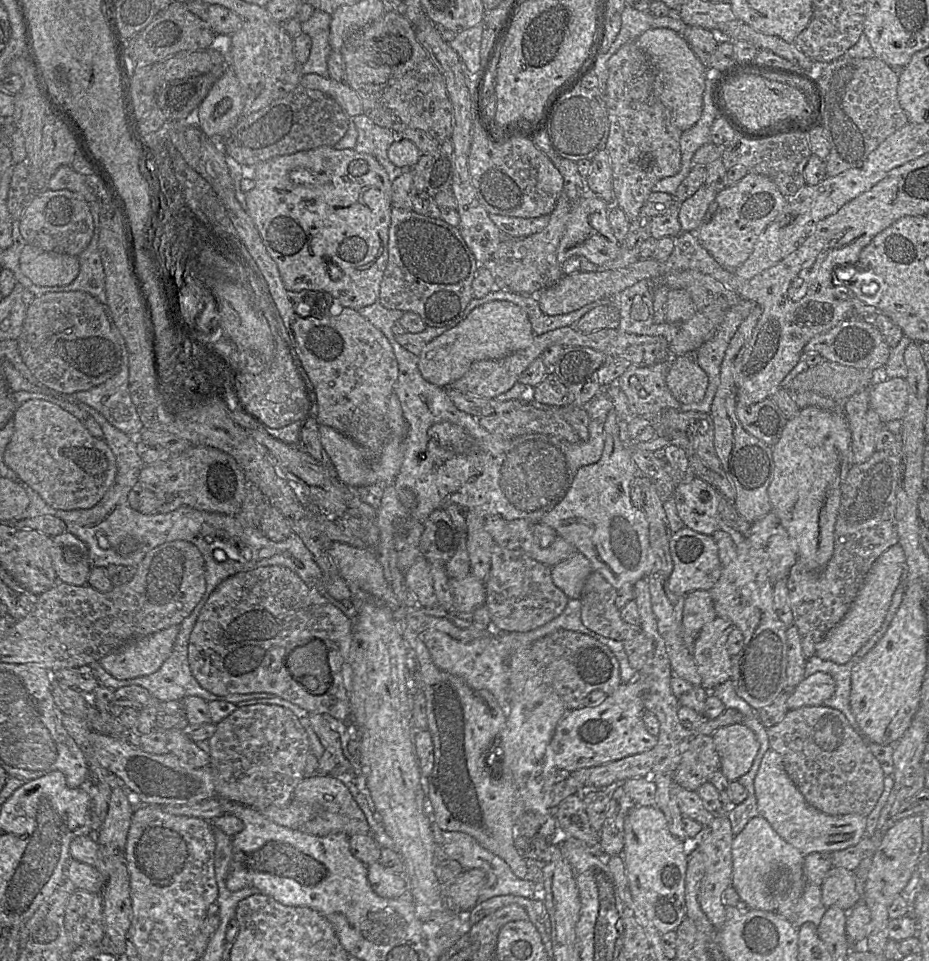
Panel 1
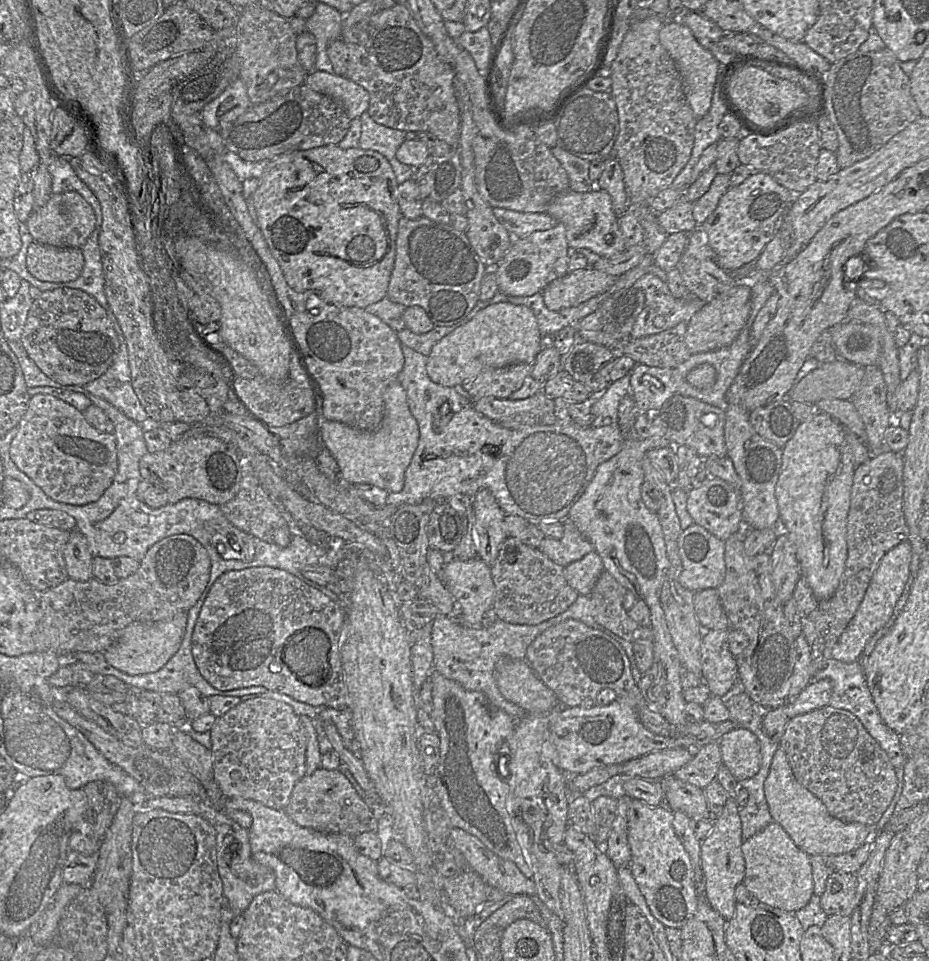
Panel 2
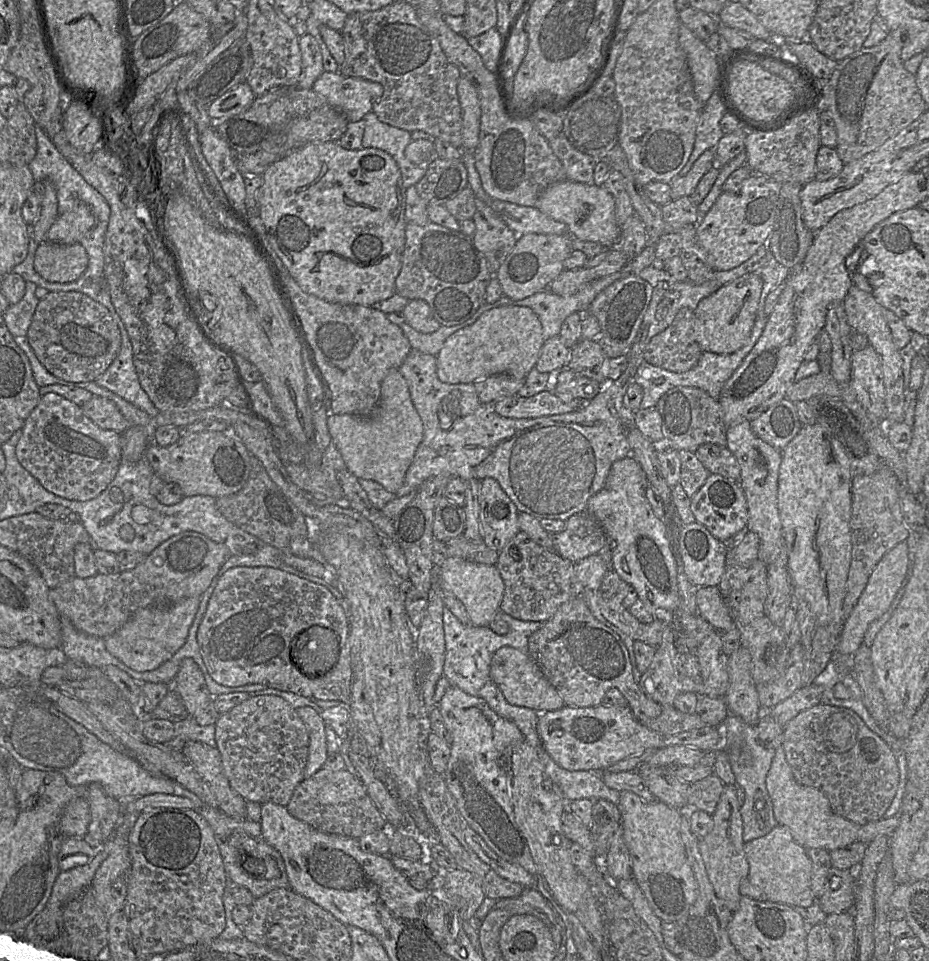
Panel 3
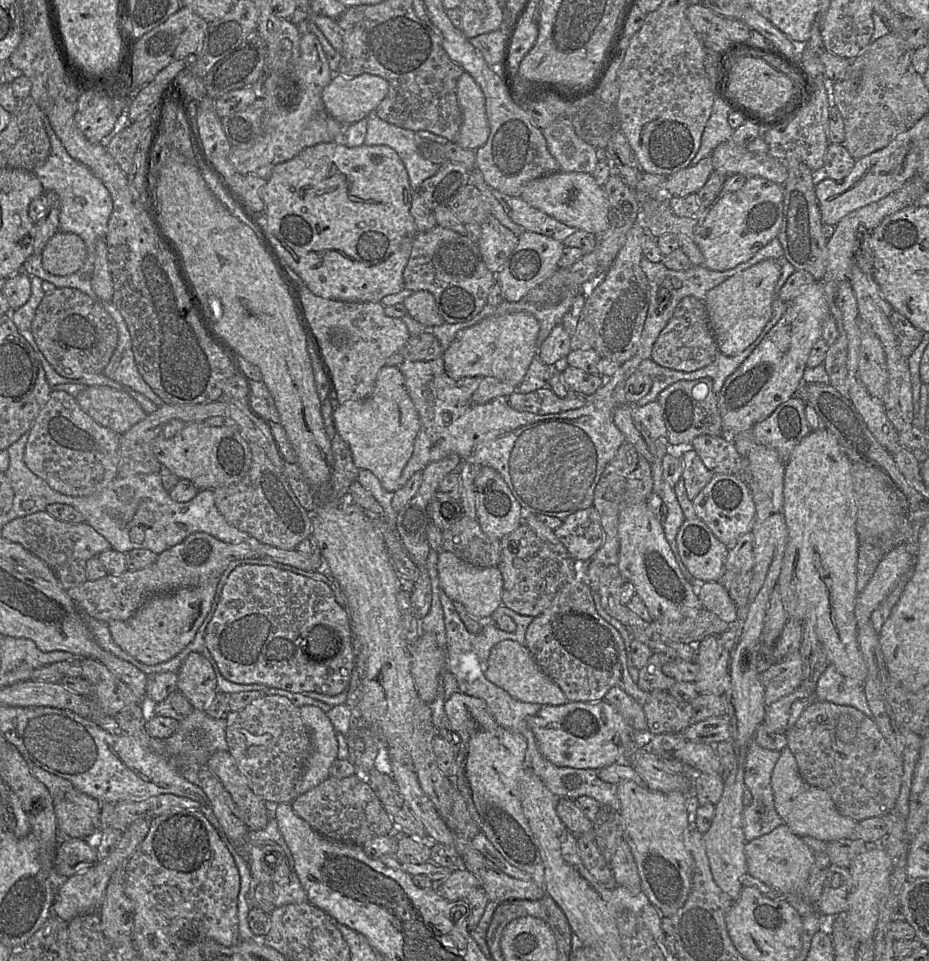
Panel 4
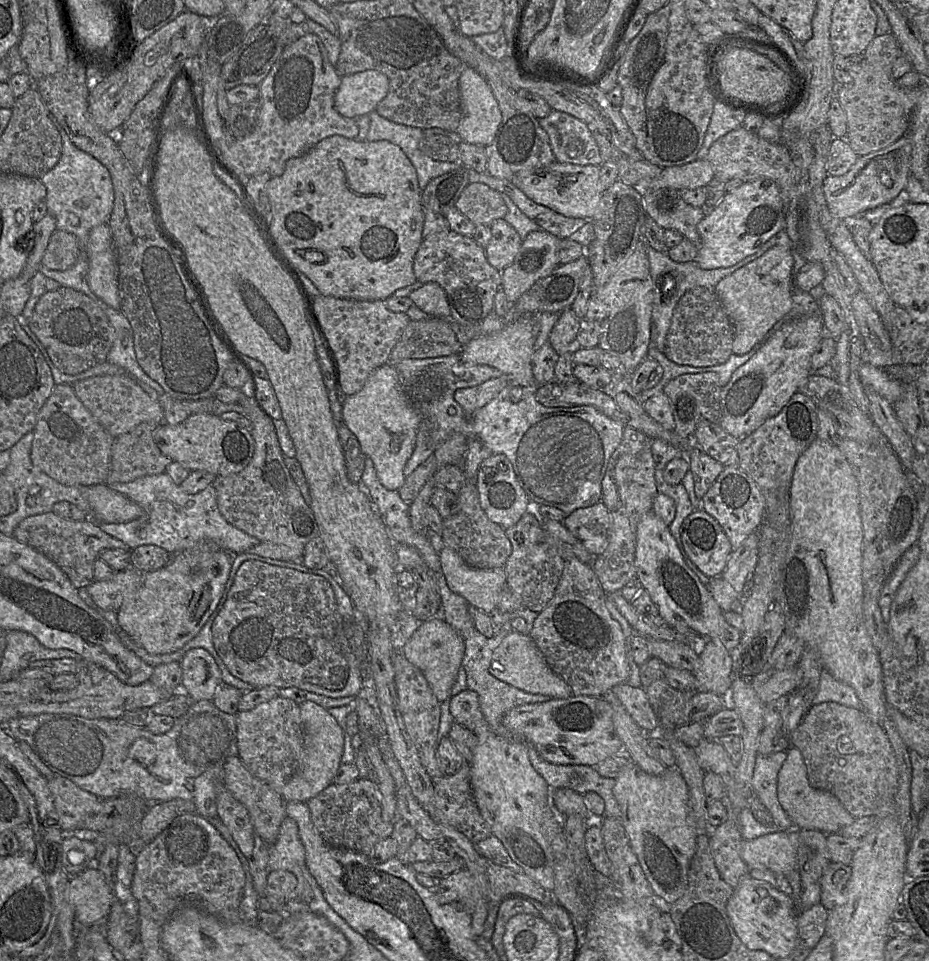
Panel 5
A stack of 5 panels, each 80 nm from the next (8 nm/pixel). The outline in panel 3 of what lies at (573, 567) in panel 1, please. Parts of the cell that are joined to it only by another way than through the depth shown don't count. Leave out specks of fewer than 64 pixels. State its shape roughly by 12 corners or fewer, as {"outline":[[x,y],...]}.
{"outline":[[605,544],[598,554],[574,563],[580,589],[597,591],[611,564]]}

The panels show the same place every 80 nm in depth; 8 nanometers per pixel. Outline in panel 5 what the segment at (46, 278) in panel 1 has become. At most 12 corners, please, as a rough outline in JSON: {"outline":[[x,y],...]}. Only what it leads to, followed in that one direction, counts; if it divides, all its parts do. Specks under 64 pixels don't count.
{"outline":[[57,229],[42,266],[68,270],[77,262],[78,238]]}

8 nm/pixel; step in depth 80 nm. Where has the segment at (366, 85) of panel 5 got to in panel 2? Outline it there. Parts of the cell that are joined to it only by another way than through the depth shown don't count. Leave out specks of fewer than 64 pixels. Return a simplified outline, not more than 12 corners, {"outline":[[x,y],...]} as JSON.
{"outline":[[312,71],[304,84],[340,102],[350,120],[368,91],[345,76]]}

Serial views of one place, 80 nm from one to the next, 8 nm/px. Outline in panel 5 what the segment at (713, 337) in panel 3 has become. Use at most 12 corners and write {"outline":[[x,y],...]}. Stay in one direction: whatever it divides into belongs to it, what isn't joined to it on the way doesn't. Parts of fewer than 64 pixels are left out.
{"outline":[[777,245],[714,287],[733,354],[774,332],[793,304],[792,249]]}

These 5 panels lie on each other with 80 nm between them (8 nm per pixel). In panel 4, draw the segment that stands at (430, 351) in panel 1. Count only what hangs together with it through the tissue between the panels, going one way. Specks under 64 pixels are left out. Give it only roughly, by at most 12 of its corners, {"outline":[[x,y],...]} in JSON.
{"outline":[[530,313],[488,316],[442,354],[454,380],[517,388],[538,354]]}

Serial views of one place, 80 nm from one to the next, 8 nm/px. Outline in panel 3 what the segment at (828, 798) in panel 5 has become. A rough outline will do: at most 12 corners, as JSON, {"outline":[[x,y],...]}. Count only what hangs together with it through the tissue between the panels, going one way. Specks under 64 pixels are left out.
{"outline":[[782,746],[765,783],[776,821],[803,848],[830,852],[860,825],[796,781]]}

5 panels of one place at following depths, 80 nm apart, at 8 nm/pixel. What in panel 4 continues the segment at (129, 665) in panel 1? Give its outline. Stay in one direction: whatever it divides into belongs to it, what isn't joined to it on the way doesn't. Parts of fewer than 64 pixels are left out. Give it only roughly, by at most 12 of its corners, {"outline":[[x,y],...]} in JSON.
{"outline":[[217,580],[150,597],[109,622],[146,665],[170,660],[211,612]]}

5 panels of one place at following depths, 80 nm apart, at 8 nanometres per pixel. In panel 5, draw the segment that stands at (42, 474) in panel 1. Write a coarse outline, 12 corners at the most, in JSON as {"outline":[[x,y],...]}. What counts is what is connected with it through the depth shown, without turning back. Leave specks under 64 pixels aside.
{"outline":[[55,385],[31,461],[66,486],[106,483],[115,441]]}

